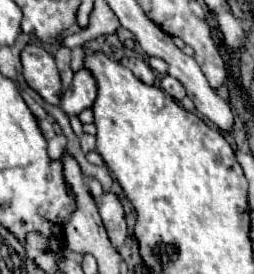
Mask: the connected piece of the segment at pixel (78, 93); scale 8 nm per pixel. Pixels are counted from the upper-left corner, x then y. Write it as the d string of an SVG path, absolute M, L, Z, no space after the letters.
M86 69L74 73L72 85L62 93L60 107L66 115L80 115L84 109L90 109L96 99L96 83Z

